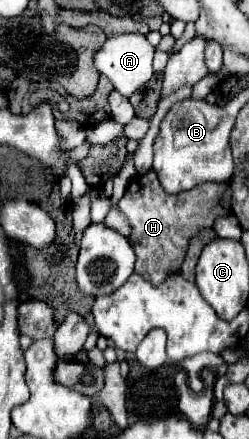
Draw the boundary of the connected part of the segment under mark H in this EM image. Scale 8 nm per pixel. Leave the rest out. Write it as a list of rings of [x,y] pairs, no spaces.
[[[149,172],[145,176],[135,176],[131,180],[125,196],[119,200],[119,208],[133,226],[129,242],[137,254],[135,272],[143,274],[143,278],[157,284],[163,282],[167,274],[177,272],[177,268],[183,264],[191,232],[203,226],[211,226],[215,218],[231,212],[231,188],[227,182],[201,184],[187,192],[167,194],[157,174]]]

